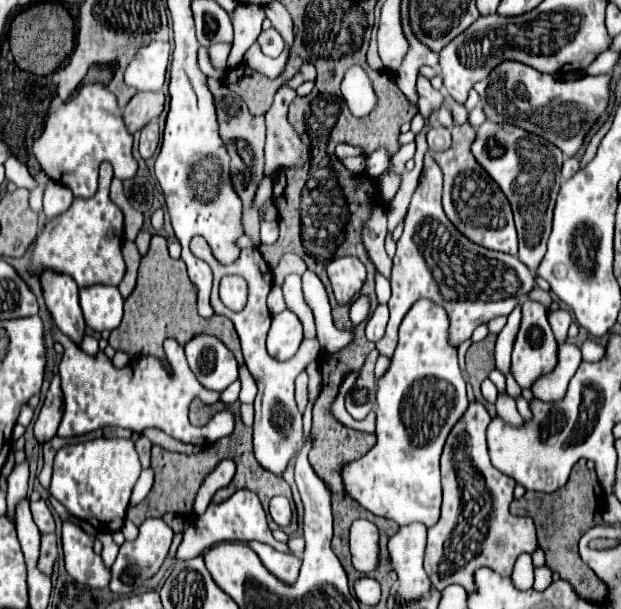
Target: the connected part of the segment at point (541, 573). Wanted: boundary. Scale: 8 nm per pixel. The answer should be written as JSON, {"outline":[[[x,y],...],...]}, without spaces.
{"outline":[[[547,565],[535,569],[535,583],[533,583],[533,589],[535,591],[543,591],[547,589],[547,585],[551,585],[551,569]]]}

